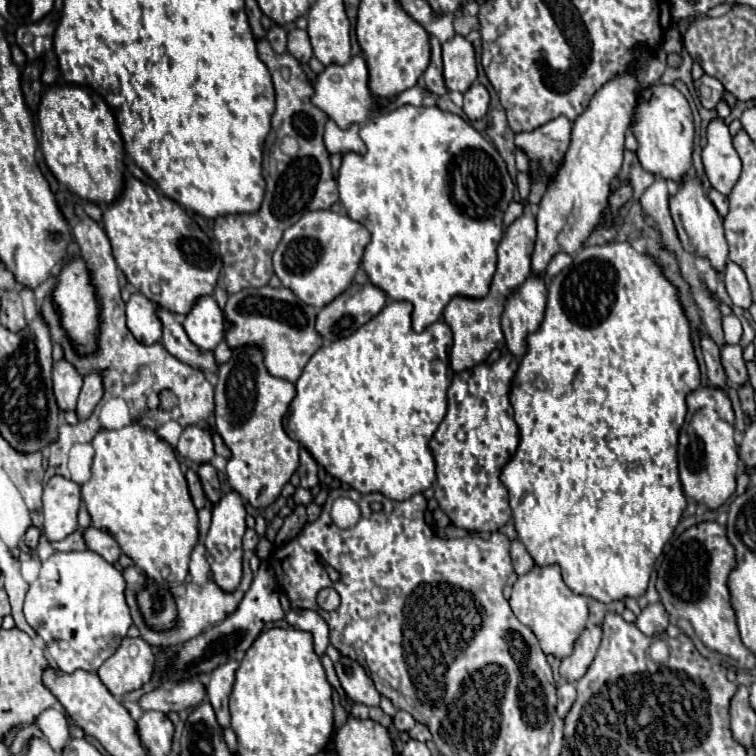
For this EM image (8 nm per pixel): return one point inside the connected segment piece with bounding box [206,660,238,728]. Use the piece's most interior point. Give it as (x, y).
(221, 680)

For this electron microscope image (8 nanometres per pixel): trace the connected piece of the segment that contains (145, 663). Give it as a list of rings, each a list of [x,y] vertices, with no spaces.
[[[124,638],[120,648],[98,668],[102,684],[120,698],[126,692],[138,690],[150,682],[154,672],[154,656],[148,642],[142,638]]]

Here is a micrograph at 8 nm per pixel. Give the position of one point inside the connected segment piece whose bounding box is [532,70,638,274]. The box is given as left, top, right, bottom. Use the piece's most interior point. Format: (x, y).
(573, 204)

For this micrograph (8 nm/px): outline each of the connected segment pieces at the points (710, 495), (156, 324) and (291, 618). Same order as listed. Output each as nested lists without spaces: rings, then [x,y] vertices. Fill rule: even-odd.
[[[700,386],[686,396],[688,414],[680,428],[680,480],[686,496],[704,502],[710,510],[720,508],[736,490],[738,446],[734,442],[734,410],[722,388]]]
[[[132,294],[126,302],[126,318],[130,332],[142,344],[154,344],[162,338],[162,322],[156,314],[156,304],[144,294]]]
[[[290,608],[286,612],[286,620],[296,630],[312,632],[312,636],[314,636],[314,650],[316,650],[318,656],[322,656],[326,652],[326,646],[328,646],[328,624],[324,622],[324,618],[318,612]]]

